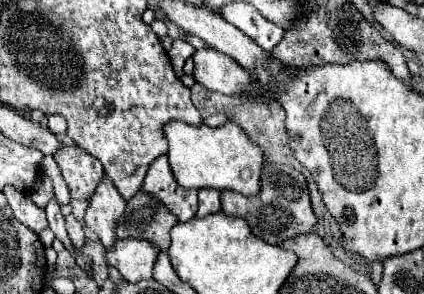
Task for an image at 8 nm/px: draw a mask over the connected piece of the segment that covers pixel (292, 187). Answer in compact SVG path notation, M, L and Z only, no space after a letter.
M264 163L262 191L258 197L244 197L234 191L224 191L220 199L222 199L222 211L226 215L246 219L250 223L252 233L272 245L280 245L286 239L312 233L318 225L318 219L310 203L310 191L306 185L306 177L288 165Z

